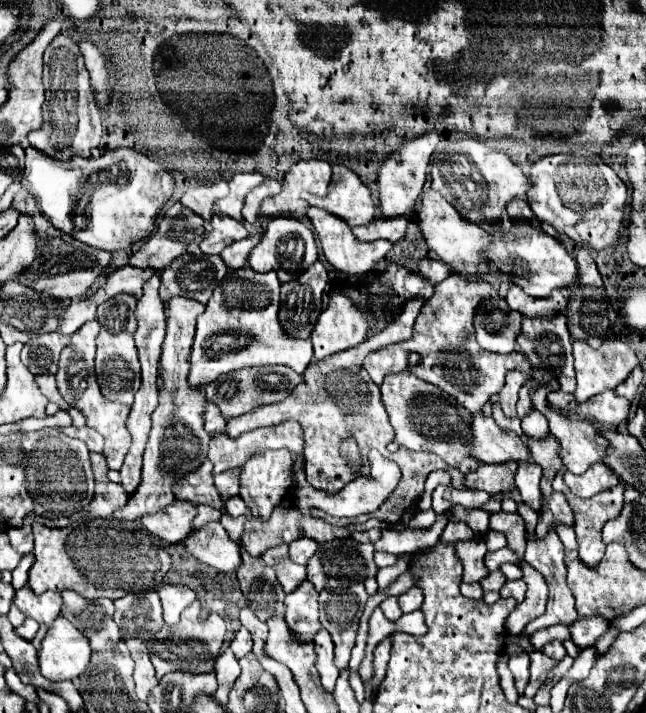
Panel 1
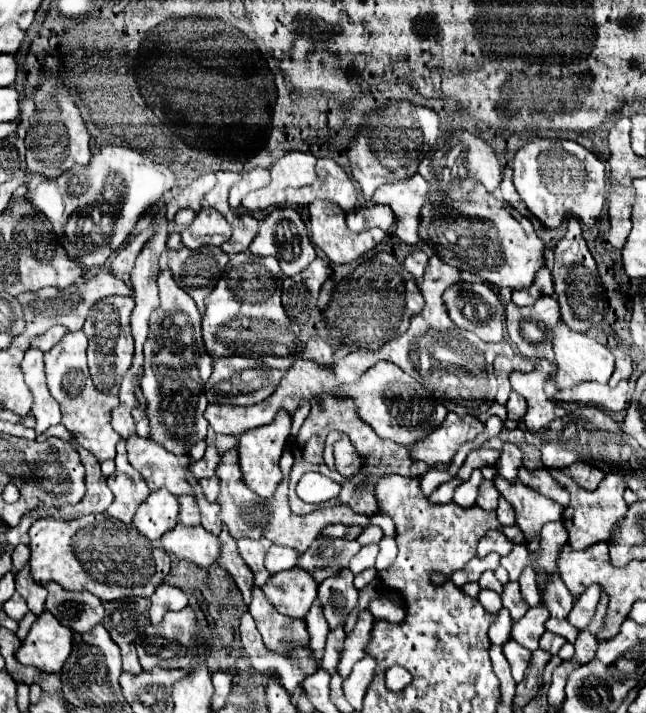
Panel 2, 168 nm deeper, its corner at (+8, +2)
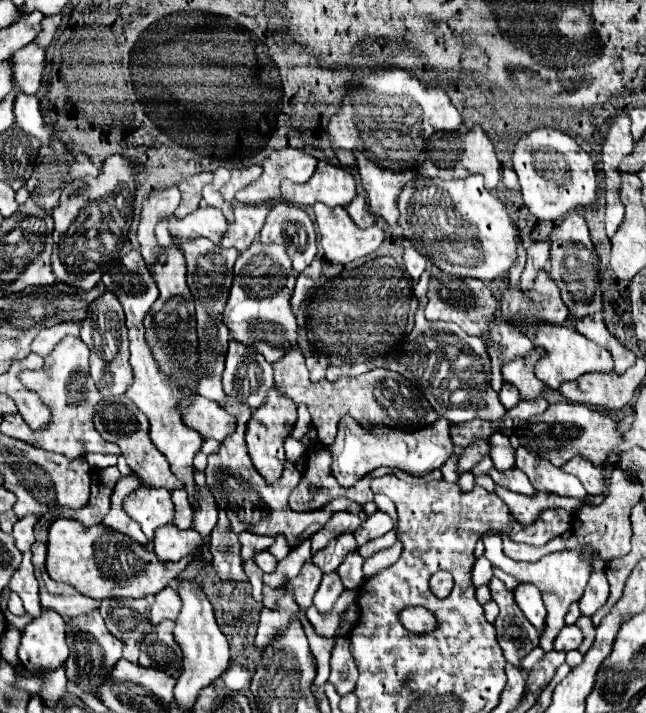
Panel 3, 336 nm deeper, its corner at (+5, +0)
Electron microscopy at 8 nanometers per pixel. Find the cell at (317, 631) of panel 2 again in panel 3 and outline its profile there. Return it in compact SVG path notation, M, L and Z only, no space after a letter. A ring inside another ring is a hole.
M336 572L324 574L322 584L320 584L318 592L314 594L314 606L318 608L318 612L320 614L330 614L334 604L336 604L336 600L338 600L338 596L342 594L342 590L344 590L344 586L342 586L342 582L340 582Z

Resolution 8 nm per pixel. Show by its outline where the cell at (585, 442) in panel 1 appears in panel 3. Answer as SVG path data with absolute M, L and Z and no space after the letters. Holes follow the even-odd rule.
M534 348L526 358L516 358L502 366L504 380L520 390L524 400L536 400L536 392L544 392L544 384L534 376L534 364L540 358L540 348Z

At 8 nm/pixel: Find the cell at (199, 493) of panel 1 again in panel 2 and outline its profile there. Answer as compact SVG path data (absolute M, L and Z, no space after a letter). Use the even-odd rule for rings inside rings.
M135 434L127 438L127 454L149 490L167 488L173 496L191 494L191 486L185 480L185 466L189 464L187 456L175 456L155 440L139 438Z

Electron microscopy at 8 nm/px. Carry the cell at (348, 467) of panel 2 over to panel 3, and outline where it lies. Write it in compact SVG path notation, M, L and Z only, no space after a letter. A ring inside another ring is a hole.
M346 416L338 424L336 440L330 446L332 474L338 480L338 484L344 488L350 488L354 482L368 476L372 470L376 470L380 466L400 468L412 476L424 476L424 474L440 468L454 454L450 426L452 424L446 418L438 418L434 424L424 426L416 432L406 432L400 428L388 428L388 426L374 426L368 432L356 420Z

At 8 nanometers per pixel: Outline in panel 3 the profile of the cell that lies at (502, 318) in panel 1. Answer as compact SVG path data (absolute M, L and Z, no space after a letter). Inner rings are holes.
M438 272L428 288L428 306L426 306L428 320L454 322L466 334L480 338L484 332L490 330L488 324L490 324L490 320L496 318L496 314L498 314L498 298L492 294L492 290L482 280L456 278L452 274Z

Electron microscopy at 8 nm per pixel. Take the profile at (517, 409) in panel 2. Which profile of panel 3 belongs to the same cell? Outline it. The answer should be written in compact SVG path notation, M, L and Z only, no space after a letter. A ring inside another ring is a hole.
M504 382L502 392L500 392L500 402L502 402L502 406L504 406L506 410L514 408L514 406L520 402L518 388L516 388L516 386L512 386L512 384L508 384L508 382Z

